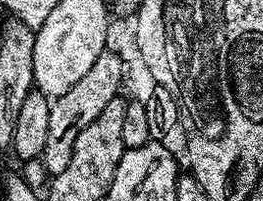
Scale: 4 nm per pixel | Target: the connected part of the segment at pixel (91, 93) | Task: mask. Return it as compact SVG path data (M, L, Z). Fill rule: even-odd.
M106 51L101 57L94 59L94 67L90 67L90 71L86 71L86 75L82 75L82 79L78 79L78 83L70 87L70 91L51 102L50 128L46 134L43 156L49 175L61 173L66 171L66 167L70 167L70 155L74 155L74 139L78 139L80 132L90 127L90 123L94 123L98 115L102 115L102 107L106 107L110 99L118 96L123 77L124 65L120 62L119 55Z

